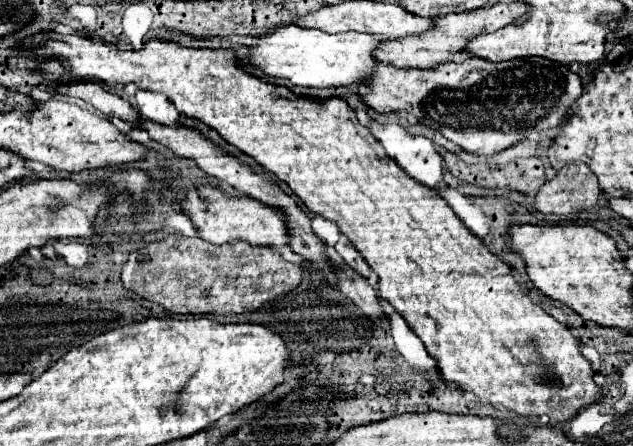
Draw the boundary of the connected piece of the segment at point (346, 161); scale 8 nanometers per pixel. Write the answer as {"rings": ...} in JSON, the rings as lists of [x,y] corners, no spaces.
{"rings":[[[76,38],[74,46],[50,40],[38,46],[38,52],[42,52],[44,58],[50,54],[50,58],[70,64],[72,78],[94,76],[104,84],[134,84],[140,90],[166,94],[180,114],[202,120],[228,144],[252,156],[268,172],[284,180],[310,212],[334,222],[372,270],[378,272],[378,294],[402,314],[414,334],[424,342],[444,380],[456,382],[462,390],[472,390],[476,396],[486,396],[494,406],[508,408],[520,416],[546,414],[554,424],[570,420],[582,406],[598,400],[600,388],[592,380],[594,372],[590,362],[580,354],[578,338],[522,292],[510,266],[496,254],[490,254],[484,242],[464,226],[436,190],[410,178],[386,156],[380,142],[358,122],[354,110],[344,100],[330,98],[320,102],[274,96],[276,88],[270,92],[266,82],[244,72],[232,50],[196,50],[160,40],[150,40],[142,50],[120,48],[122,46],[110,48],[88,38]]]}

